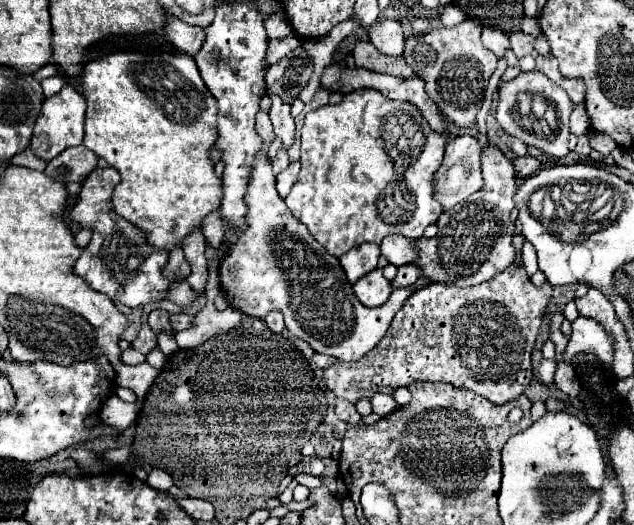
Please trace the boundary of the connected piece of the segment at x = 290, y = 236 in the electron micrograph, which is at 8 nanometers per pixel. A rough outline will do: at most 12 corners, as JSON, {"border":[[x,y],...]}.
{"border":[[274,140],[246,186],[246,228],[224,226],[222,294],[282,312],[316,352],[358,360],[412,290],[358,302],[340,260],[276,192]]}

